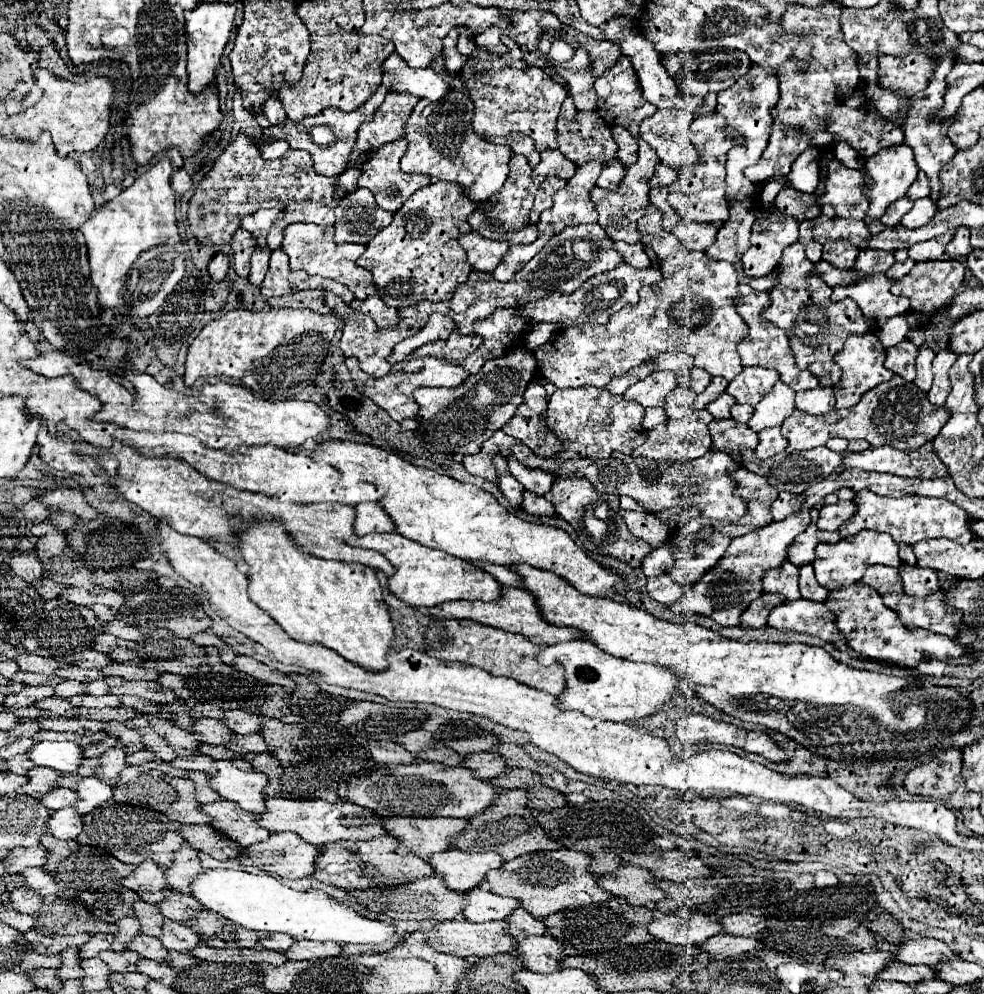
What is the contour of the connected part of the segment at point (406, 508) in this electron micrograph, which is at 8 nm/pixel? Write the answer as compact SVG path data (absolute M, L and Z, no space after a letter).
M322 441L314 449L294 447L292 451L332 463L332 467L341 473L344 483L366 483L376 487L380 500L375 503L382 505L382 509L390 515L396 525L396 533L430 549L440 549L466 561L480 559L504 567L528 563L536 569L556 573L584 595L594 597L612 597L616 587L624 583L618 573L612 573L600 563L592 561L562 529L526 523L520 517L508 513L492 493L482 491L476 485L460 483L432 469L416 467L386 449L378 449L376 445L362 445L354 441Z

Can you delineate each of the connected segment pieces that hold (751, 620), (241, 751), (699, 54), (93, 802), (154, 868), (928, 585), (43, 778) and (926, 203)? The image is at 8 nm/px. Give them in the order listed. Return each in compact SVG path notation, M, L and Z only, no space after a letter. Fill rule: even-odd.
M762 593L760 599L756 599L742 615L742 629L758 629L766 625L766 617L772 611L772 607L784 603L782 595L772 595L772 593Z
M252 733L252 735L234 735L230 743L226 743L228 749L232 749L234 753L238 753L240 757L246 757L248 753L256 755L268 751L268 745L264 743L262 735Z
M716 47L716 49L708 49L708 51L692 51L692 53L684 53L684 55L662 55L662 63L684 95L700 95L700 97L728 89L742 75L746 75L748 69L752 67L752 61L748 59L748 55L744 55L742 51L724 49L724 47L722 49ZM732 59L738 59L738 63L730 65Z
M86 777L86 779L80 779L80 783L76 785L76 795L78 799L74 803L74 809L80 815L86 815L88 811L92 811L94 807L102 805L112 797L112 787L100 781L98 777Z
M144 861L136 865L132 875L122 879L122 887L138 893L138 897L146 903L160 903L164 899L162 891L166 889L166 879L160 865Z
M900 565L900 577L904 581L904 591L912 597L928 597L940 589L940 581L932 569Z
M32 767L26 777L28 777L28 783L22 787L22 791L30 797L36 797L40 799L44 795L44 791L52 789L58 781L62 773L60 771L54 771L54 769L46 769L46 767Z
M930 197L916 199L912 211L910 211L908 215L904 215L904 219L902 219L902 227L908 227L908 229L924 227L924 225L928 225L928 221L932 221L934 213L936 213L936 205L932 203Z

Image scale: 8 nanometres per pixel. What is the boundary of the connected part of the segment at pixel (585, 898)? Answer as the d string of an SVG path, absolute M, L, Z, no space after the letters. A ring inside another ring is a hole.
M570 849L538 851L538 853L528 853L524 857L506 861L504 867L498 867L496 871L488 871L482 883L486 883L490 891L496 895L518 899L522 909L530 911L530 915L548 917L564 907L582 907L582 905L602 903L604 899L610 899L610 895L596 885L594 875L586 871L588 863L590 859L586 853L578 853Z

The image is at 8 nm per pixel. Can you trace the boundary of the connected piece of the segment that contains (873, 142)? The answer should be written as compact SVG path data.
M836 107L828 119L828 131L844 137L864 159L876 155L884 147L894 147L904 141L904 131L880 115L862 115L860 109Z

